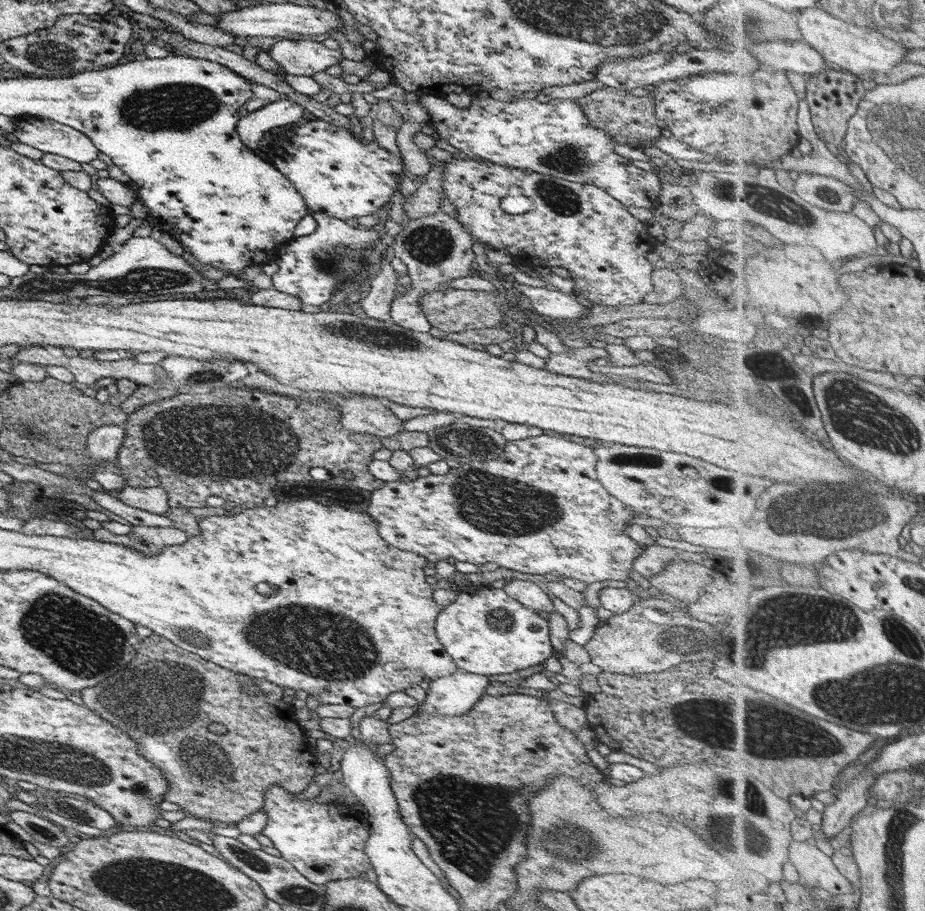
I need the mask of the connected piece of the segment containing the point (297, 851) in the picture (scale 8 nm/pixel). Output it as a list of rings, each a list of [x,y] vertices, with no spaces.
[[[269,786],[261,809],[266,814],[266,821],[260,833],[271,840],[273,848],[279,851],[279,857],[294,866],[309,882],[324,885],[332,880],[360,876],[371,869],[367,856],[364,854],[368,832],[361,828],[359,822],[355,824],[343,822],[343,816],[339,816],[341,814],[339,802],[331,802],[329,806],[329,803],[319,803],[313,799],[299,800],[297,794],[289,794],[280,786]]]

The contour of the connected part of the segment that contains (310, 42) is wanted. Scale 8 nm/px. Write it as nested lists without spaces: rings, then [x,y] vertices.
[[[287,38],[275,42],[265,51],[283,71],[295,76],[310,76],[344,58],[339,49],[327,49],[320,39]]]

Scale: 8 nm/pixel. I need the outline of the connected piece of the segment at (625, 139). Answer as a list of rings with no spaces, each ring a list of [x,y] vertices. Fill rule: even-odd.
[[[603,86],[574,101],[583,109],[588,122],[608,132],[615,144],[629,144],[635,148],[642,148],[643,141],[656,139],[660,135],[654,115],[654,101],[647,96],[637,97],[623,89]]]

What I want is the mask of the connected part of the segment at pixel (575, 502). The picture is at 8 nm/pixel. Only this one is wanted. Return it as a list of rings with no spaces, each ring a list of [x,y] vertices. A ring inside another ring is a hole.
[[[543,432],[533,438],[523,440],[506,441],[502,453],[495,460],[466,462],[461,465],[450,465],[445,474],[429,474],[425,477],[415,479],[399,478],[393,481],[385,481],[381,488],[370,491],[369,504],[366,508],[367,514],[376,520],[379,537],[391,547],[397,547],[404,551],[424,556],[426,561],[436,562],[437,560],[453,560],[459,562],[470,562],[481,565],[485,562],[495,562],[499,567],[522,572],[523,574],[555,574],[565,578],[575,578],[585,582],[605,582],[605,580],[619,580],[624,582],[631,572],[631,562],[639,556],[641,550],[627,536],[626,525],[628,520],[635,516],[633,511],[623,502],[613,498],[595,477],[595,454],[593,448],[577,444],[563,439],[554,433]]]

